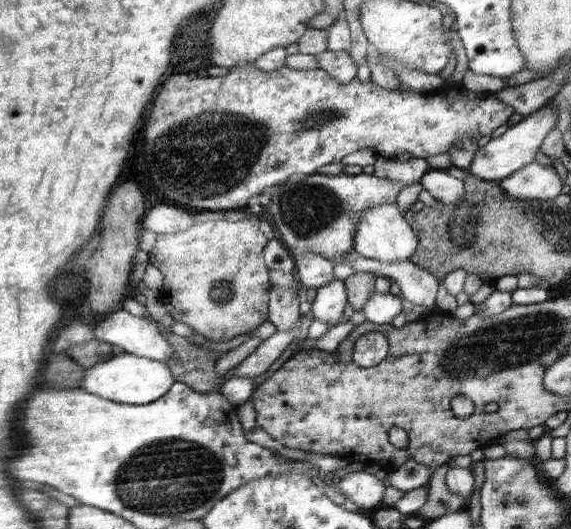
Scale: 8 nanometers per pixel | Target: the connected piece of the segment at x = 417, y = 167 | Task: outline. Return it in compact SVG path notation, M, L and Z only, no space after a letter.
M377 156L373 175L387 177L397 181L400 185L409 186L420 182L422 176L431 169L426 159L411 157L405 162L398 161L396 158L385 158Z

